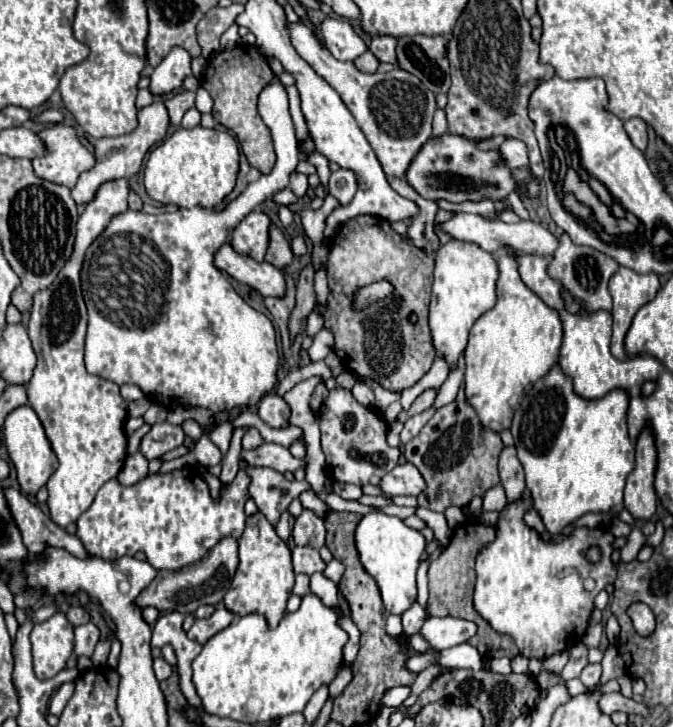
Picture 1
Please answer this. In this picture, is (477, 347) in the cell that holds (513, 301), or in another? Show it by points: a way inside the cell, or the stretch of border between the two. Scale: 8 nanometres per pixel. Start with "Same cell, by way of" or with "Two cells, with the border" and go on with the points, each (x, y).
Same cell, by way of (502, 334)

